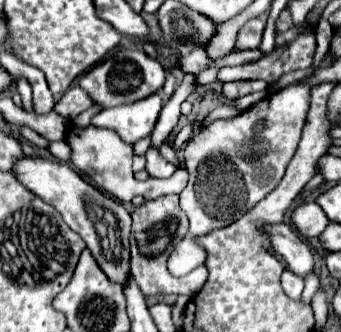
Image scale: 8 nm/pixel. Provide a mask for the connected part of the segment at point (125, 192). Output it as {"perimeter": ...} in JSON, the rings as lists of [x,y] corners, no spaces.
{"perimeter":[[[70,124],[68,134],[66,134],[66,144],[70,146],[70,162],[72,166],[86,174],[98,188],[106,190],[108,194],[112,194],[116,200],[120,202],[130,202],[136,194],[142,194],[146,200],[152,200],[156,196],[162,194],[180,194],[186,188],[188,182],[188,170],[186,168],[178,168],[170,178],[166,180],[156,180],[156,178],[148,178],[144,182],[136,180],[132,174],[132,156],[134,156],[134,146],[124,142],[116,132],[112,132],[110,128],[96,128],[96,126],[86,126],[86,128],[78,128],[74,124]]]}

